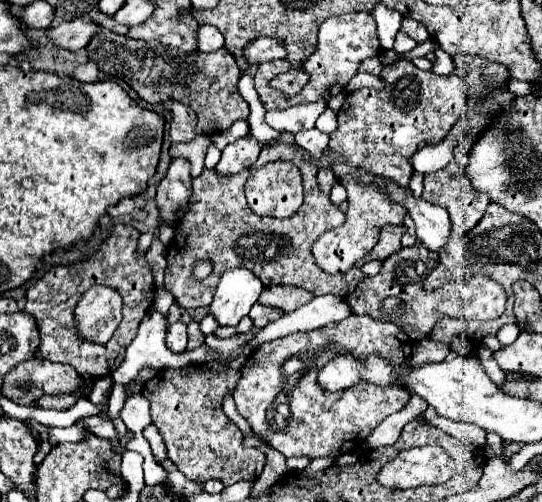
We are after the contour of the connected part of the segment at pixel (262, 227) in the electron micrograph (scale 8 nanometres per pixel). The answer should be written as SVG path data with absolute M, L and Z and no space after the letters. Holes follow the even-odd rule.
M282 145L282 159L292 159L296 165L300 165L302 179L304 179L304 203L302 207L288 219L276 219L276 217L260 217L248 209L246 197L244 197L244 183L251 175L251 169L244 169L236 175L218 175L214 169L204 169L202 175L198 175L192 181L192 197L188 203L188 211L180 217L176 225L176 233L172 243L166 249L166 281L164 287L174 295L176 303L185 309L206 307L212 303L212 293L216 291L218 279L226 269L234 267L246 267L252 273L256 273L262 283L268 285L296 285L302 289L312 291L314 295L350 295L358 281L364 277L360 267L369 261L384 261L392 253L400 251L400 239L406 233L404 225L390 225L384 227L380 233L378 249L368 253L364 259L356 262L356 265L346 275L330 275L324 273L314 257L312 257L312 245L320 233L326 233L328 229L336 229L344 223L344 213L326 197L320 193L316 183L316 167L308 165L304 161L304 155L300 151L286 149ZM196 259L212 259L214 261L214 273L206 281L194 281L192 279L192 267Z

